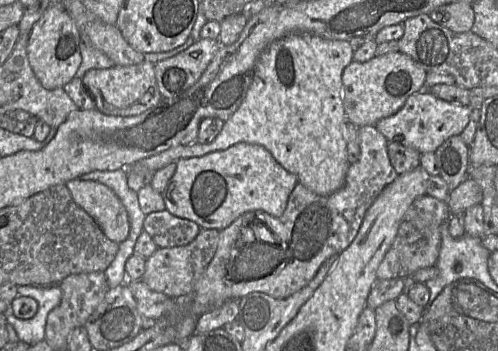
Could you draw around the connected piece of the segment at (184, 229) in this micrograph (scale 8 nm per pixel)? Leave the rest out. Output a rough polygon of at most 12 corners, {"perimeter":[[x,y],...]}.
{"perimeter":[[167,209],[147,214],[159,248],[187,245],[201,230]]}

